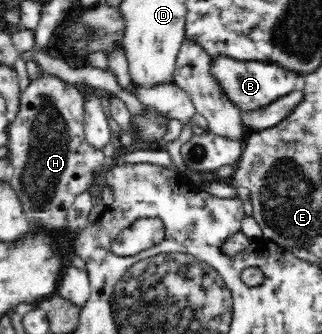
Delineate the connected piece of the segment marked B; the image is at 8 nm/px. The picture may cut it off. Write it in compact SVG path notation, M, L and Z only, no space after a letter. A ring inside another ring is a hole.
M214 57L211 66L214 78L222 85L228 98L240 106L241 111L254 111L263 108L277 98L286 96L299 88L300 74L288 70L281 64L262 61L239 61L230 57Z

